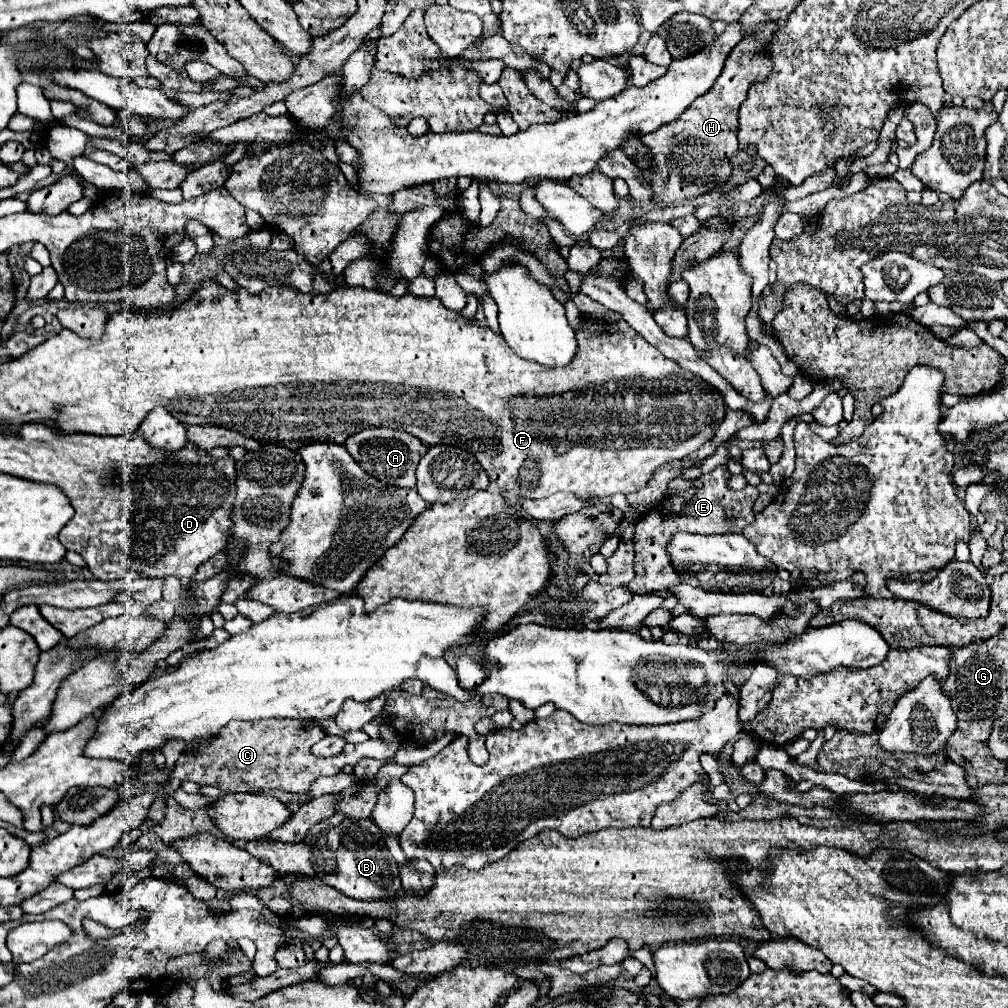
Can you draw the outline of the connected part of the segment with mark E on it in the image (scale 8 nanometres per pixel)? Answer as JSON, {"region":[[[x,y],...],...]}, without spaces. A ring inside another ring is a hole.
{"region":[[[718,466],[710,474],[702,474],[700,478],[692,480],[690,488],[676,496],[666,496],[662,502],[658,502],[654,508],[650,508],[642,518],[636,522],[634,528],[634,546],[636,546],[636,578],[628,584],[628,588],[636,594],[646,594],[654,590],[668,590],[676,584],[680,584],[680,572],[672,568],[672,560],[668,560],[668,540],[672,540],[672,534],[676,532],[700,532],[700,534],[726,534],[726,532],[742,532],[746,524],[754,520],[754,502],[758,498],[758,488],[752,484],[746,484],[742,490],[730,488],[732,474],[726,466]],[[726,516],[738,516],[734,528],[730,528],[724,518]]]}

